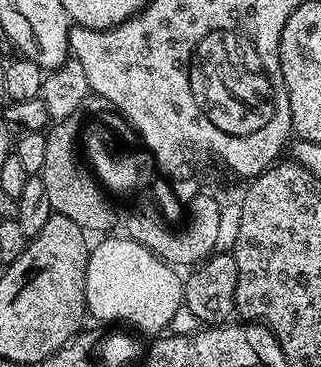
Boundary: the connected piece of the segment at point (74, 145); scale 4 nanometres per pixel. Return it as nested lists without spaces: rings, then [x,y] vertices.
[[[78,112],[68,115],[64,119],[55,121],[49,127],[48,133],[46,134],[48,149],[44,155],[44,168],[42,169],[41,177],[45,191],[48,192],[48,199],[53,213],[59,214],[60,216],[68,216],[68,220],[76,220],[76,224],[80,224],[80,228],[84,231],[106,230],[102,232],[110,232],[113,231],[110,229],[114,226],[114,206],[106,199],[108,197],[107,191],[97,181],[89,180],[90,182],[86,182],[88,170],[84,165],[83,159],[80,157],[80,127],[84,122],[81,116],[82,114]]]

